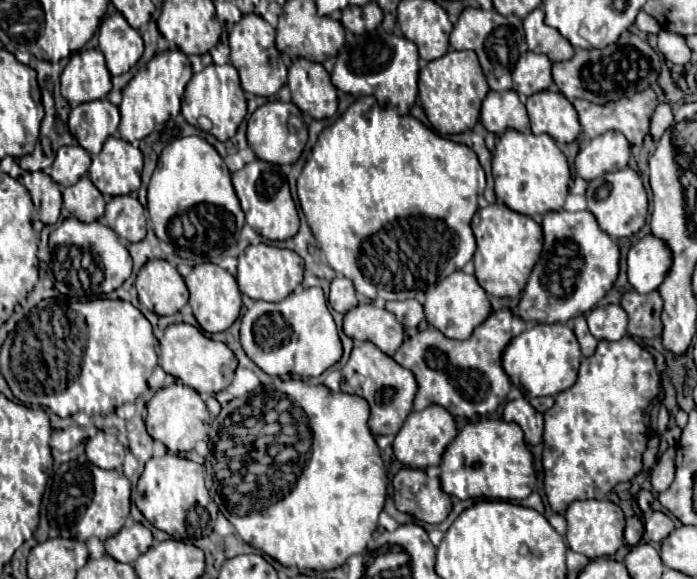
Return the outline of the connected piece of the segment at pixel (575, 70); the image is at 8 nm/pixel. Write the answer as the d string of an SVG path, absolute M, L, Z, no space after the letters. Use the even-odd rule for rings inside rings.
M628 31L622 33L616 43L604 49L576 49L576 55L572 59L552 65L554 83L570 101L580 97L600 105L634 95L640 89L652 87L658 79L658 73L658 53L644 39L640 39L638 35L630 35Z

